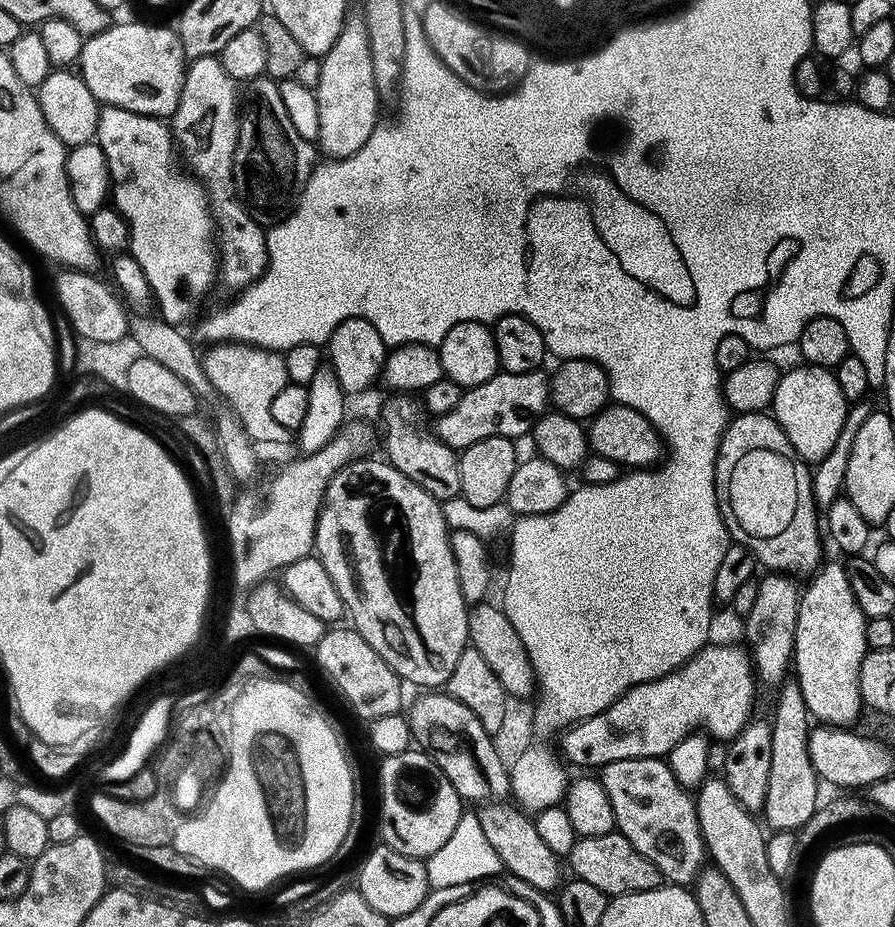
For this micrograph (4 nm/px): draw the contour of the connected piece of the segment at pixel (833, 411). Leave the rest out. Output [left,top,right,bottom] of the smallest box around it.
[770,366,850,462]

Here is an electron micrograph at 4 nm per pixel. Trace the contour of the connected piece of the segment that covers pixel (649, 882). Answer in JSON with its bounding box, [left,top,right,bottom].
[566,831,662,898]

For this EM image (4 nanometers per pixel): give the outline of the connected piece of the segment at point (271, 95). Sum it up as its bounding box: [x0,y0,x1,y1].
[236,74,318,222]

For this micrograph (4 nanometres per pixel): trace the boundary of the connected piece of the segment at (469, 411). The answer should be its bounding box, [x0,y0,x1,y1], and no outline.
[435,370,550,450]

